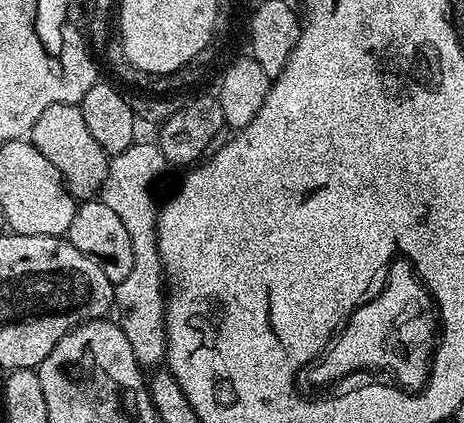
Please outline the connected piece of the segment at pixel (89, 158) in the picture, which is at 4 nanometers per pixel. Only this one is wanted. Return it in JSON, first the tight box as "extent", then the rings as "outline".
{"extent":[31,104,110,200],"outline":[[[51,104],[51,108],[47,108],[39,120],[35,120],[31,141],[35,148],[39,148],[39,152],[43,152],[43,156],[47,156],[47,160],[51,160],[51,164],[55,164],[74,199],[93,200],[100,195],[109,171],[110,155],[91,136],[81,115],[80,105]]]}

